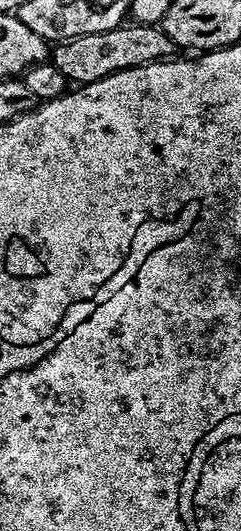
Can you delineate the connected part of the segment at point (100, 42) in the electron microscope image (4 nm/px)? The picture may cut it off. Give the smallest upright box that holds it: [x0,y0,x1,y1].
[52,23,176,85]

